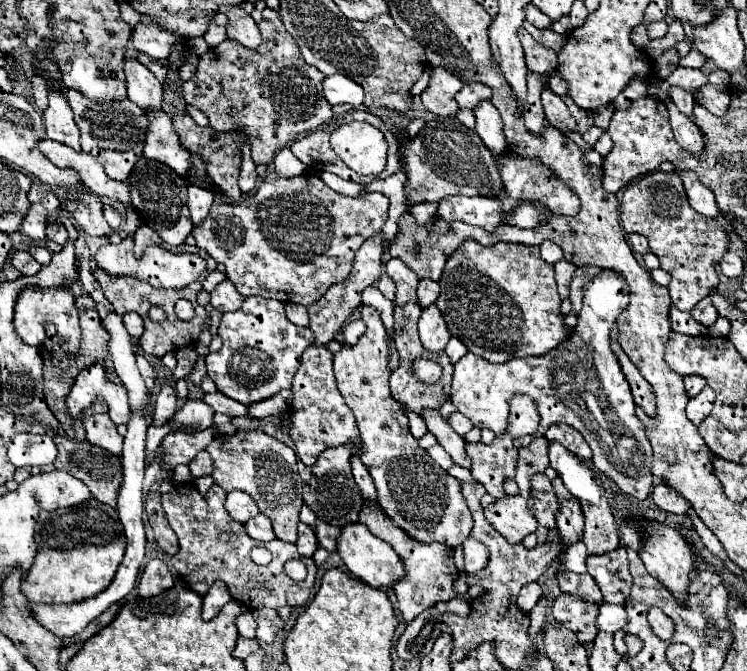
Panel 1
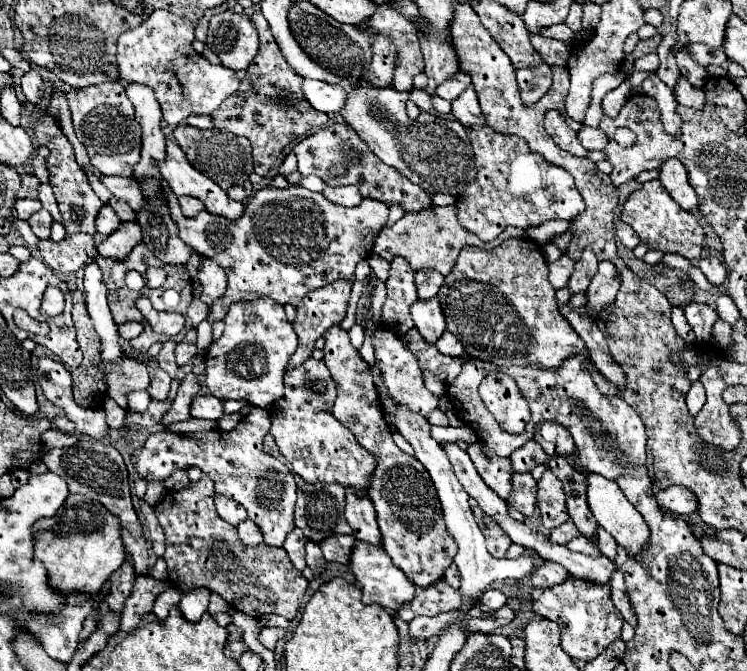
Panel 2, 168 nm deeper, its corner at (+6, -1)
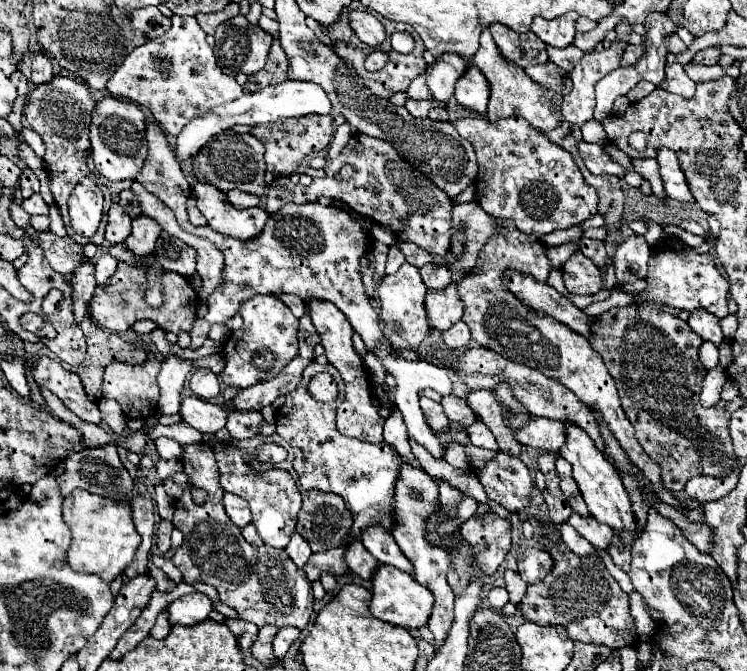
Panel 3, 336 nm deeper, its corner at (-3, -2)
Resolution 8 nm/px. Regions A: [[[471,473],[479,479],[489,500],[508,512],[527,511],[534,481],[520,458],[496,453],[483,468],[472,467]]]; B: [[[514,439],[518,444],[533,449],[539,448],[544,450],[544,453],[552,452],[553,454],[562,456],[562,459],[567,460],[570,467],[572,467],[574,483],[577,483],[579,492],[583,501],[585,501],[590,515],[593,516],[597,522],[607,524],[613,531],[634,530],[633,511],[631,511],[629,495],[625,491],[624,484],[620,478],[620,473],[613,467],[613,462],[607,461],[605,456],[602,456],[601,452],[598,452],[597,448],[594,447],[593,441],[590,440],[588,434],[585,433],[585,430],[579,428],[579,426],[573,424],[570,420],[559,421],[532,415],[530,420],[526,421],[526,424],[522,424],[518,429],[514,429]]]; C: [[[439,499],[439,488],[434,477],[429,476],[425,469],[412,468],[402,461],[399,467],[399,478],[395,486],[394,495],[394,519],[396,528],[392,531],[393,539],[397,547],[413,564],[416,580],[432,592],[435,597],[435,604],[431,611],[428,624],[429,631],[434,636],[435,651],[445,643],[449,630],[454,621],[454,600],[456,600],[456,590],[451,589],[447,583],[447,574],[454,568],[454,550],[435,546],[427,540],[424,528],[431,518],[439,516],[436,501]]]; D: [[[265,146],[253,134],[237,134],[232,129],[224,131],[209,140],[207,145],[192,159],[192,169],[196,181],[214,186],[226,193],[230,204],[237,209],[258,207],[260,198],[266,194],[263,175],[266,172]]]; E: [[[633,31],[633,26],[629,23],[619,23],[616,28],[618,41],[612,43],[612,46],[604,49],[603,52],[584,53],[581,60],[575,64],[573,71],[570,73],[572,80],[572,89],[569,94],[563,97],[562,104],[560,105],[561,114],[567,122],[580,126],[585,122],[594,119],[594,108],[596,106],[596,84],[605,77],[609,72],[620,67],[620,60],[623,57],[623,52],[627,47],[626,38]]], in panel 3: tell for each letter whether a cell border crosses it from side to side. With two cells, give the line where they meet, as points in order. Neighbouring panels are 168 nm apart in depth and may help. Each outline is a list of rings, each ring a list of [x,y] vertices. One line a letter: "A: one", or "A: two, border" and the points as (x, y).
A: one
B: two, border (563, 421), (564, 442), (558, 450), (558, 455)
C: one
D: two, border (226, 193), (230, 189), (238, 188), (252, 193), (259, 199)
E: one

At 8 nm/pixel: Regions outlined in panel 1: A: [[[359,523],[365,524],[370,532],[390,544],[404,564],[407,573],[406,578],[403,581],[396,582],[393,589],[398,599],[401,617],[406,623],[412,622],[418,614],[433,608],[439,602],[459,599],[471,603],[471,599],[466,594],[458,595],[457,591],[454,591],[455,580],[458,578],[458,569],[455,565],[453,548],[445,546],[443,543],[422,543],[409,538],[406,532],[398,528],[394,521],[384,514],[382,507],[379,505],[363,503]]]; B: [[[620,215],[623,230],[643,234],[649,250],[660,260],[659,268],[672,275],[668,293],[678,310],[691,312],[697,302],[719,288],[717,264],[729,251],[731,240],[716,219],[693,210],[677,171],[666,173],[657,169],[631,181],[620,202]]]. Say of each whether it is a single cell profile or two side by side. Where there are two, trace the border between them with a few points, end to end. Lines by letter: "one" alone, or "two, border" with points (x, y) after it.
A: one
B: one

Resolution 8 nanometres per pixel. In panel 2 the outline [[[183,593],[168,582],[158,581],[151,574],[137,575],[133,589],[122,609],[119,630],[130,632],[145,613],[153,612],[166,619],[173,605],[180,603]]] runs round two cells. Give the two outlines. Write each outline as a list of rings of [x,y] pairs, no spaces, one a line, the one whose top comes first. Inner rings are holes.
[[[151,574],[137,575],[133,589],[122,609],[119,630],[130,632],[145,613],[152,612],[155,600],[170,584],[154,579]]]
[[[170,585],[168,588],[165,588],[165,591],[161,592],[155,600],[152,609],[153,614],[158,616],[160,620],[166,619],[172,606],[180,603],[182,595],[183,593],[176,586]]]

